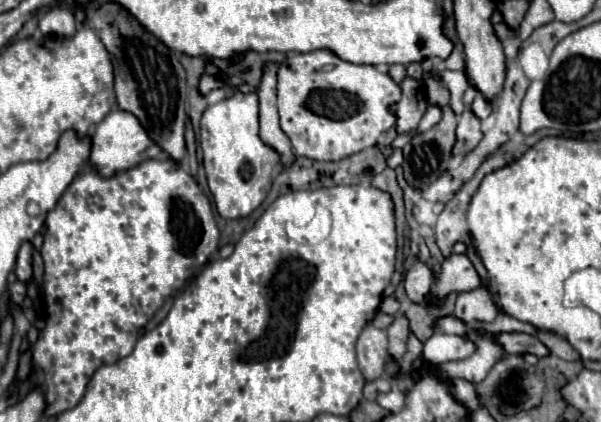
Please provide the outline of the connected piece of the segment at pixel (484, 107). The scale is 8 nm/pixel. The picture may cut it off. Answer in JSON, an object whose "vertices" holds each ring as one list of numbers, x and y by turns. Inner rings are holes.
{"vertices":[[480,94,474,98,474,102,470,104,470,110,472,110,472,114,476,114,476,118,480,118,480,120,484,120,490,112,492,112,492,106,490,106,490,102,486,102]]}

